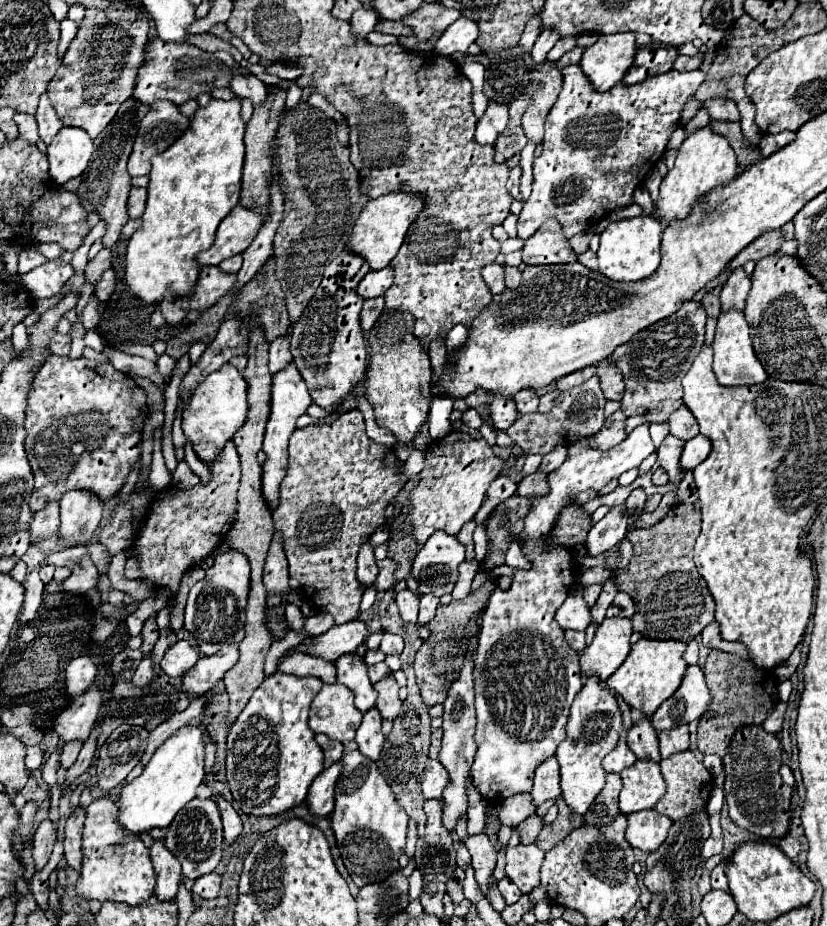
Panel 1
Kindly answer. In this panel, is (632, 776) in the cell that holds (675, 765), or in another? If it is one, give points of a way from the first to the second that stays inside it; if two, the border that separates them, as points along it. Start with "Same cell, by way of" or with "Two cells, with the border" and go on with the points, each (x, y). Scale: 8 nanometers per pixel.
Two cells, with the border (655, 808), (657, 801), (661, 799), (661, 797), (663, 797), (663, 795), (665, 795), (666, 793), (666, 783), (663, 779), (659, 763)

